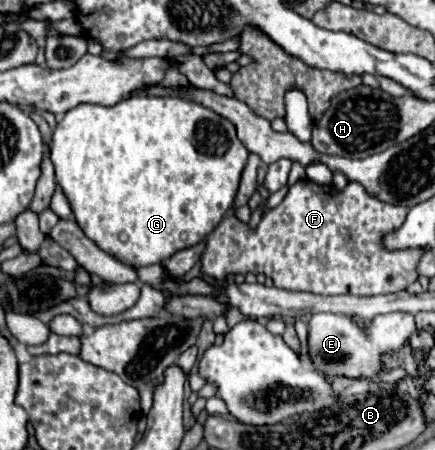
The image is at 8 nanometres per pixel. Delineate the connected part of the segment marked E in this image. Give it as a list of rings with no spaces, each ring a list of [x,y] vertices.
[[[392,312],[372,318],[366,332],[358,330],[344,314],[314,314],[310,320],[308,352],[314,362],[314,370],[324,376],[376,376],[380,372],[380,360],[386,352],[402,348],[404,340],[416,332],[414,316],[406,312]]]

